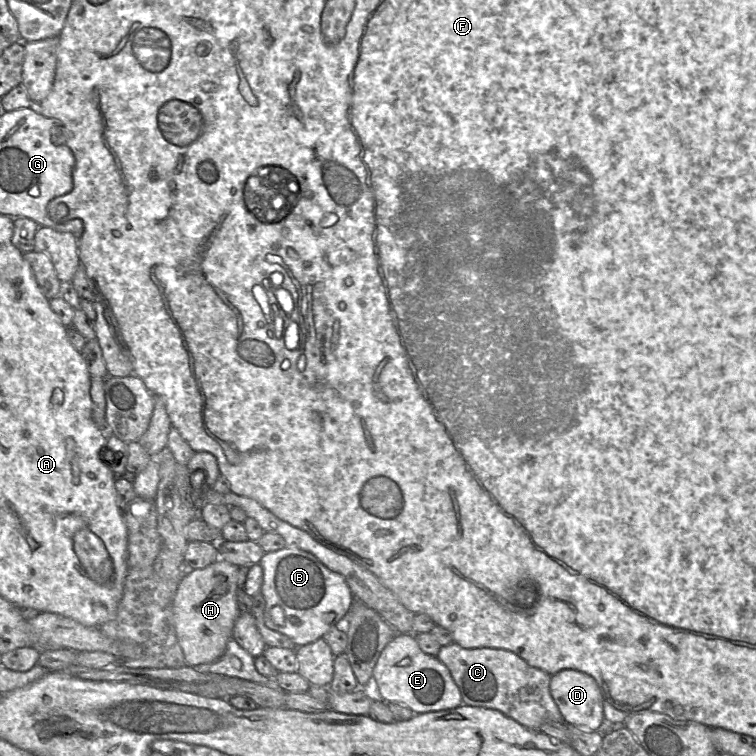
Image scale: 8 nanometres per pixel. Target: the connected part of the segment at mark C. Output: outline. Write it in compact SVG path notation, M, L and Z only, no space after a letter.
M452 642L449 645L441 646L436 657L449 669L460 690L464 704L497 710L524 727L535 731L539 731L540 726L546 721L564 722L550 693L552 676L543 670L530 666L517 654L497 648L463 648Z

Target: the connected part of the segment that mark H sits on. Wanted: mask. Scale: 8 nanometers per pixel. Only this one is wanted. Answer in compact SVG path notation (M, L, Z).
M218 558L206 568L185 570L173 601L173 621L186 664L191 667L212 663L225 652L240 614L237 603L239 566Z

